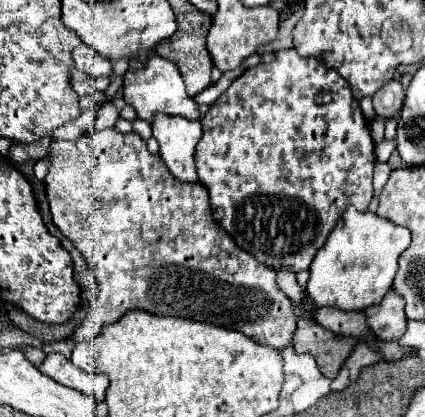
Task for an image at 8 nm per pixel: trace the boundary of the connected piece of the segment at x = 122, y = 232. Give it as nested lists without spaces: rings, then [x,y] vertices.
[[[104,129],[104,131],[98,131],[98,133],[82,135],[76,141],[52,141],[50,143],[50,155],[52,155],[52,167],[50,167],[48,175],[46,175],[46,195],[48,195],[50,205],[54,207],[54,209],[50,209],[52,217],[54,217],[54,225],[86,257],[86,261],[92,267],[92,271],[96,275],[96,281],[100,285],[96,307],[88,313],[84,323],[76,329],[76,333],[74,333],[76,341],[98,335],[104,325],[120,321],[122,315],[126,315],[128,311],[134,311],[134,309],[140,309],[140,311],[146,311],[146,313],[152,313],[152,315],[172,315],[172,317],[204,321],[204,323],[212,323],[212,325],[220,325],[220,327],[228,327],[228,329],[238,329],[246,337],[254,339],[256,343],[266,345],[266,347],[274,347],[274,349],[282,349],[292,341],[292,333],[296,331],[298,315],[292,309],[290,299],[276,285],[276,271],[262,265],[260,261],[256,261],[252,255],[248,255],[240,247],[236,247],[232,237],[214,219],[210,203],[208,203],[206,187],[202,183],[180,183],[176,177],[172,177],[168,173],[164,161],[160,159],[160,155],[152,155],[148,151],[148,147],[146,147],[146,141],[138,133],[120,133],[120,131],[114,131],[114,129]]]

